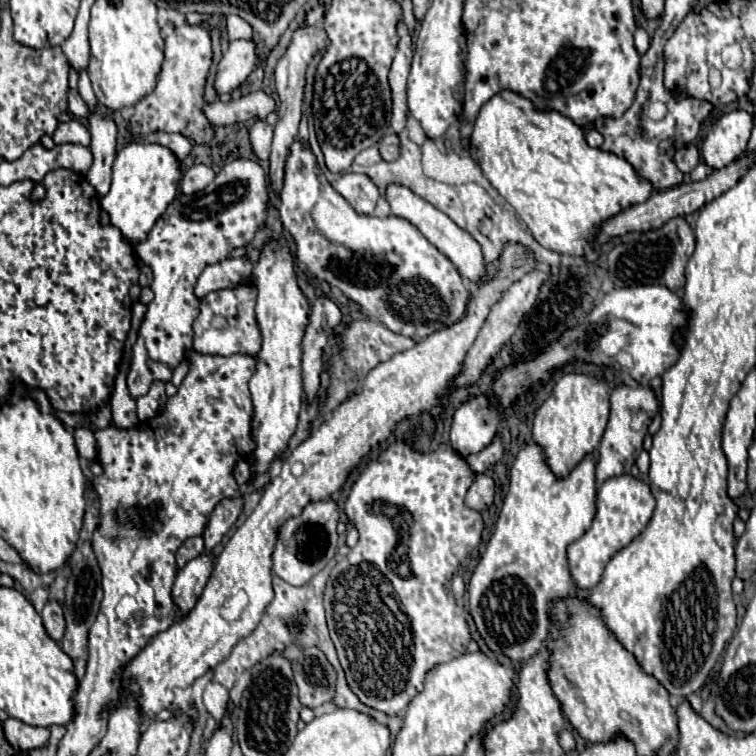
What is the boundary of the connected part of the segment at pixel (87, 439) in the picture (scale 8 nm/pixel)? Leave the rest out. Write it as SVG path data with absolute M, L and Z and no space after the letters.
M77 428L75 430L75 442L79 456L88 461L94 461L97 458L97 448L95 448L95 438L89 428Z

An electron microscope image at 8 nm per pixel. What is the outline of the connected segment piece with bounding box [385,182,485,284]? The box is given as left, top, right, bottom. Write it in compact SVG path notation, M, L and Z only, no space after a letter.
M397 182L387 186L385 200L389 202L391 214L411 222L437 250L441 250L457 266L461 276L469 278L473 284L483 280L483 276L485 276L485 262L483 262L483 254L481 254L479 244L465 230L457 228L457 224L453 224L453 220L449 220L449 216L445 216L441 210L437 210L433 204L429 204L421 196L417 196L411 188L407 188L403 184L397 184Z

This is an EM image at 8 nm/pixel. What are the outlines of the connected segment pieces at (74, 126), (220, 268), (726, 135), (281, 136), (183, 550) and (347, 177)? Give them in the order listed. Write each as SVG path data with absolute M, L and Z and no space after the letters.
M69 120L69 122L57 126L57 130L53 132L53 140L55 140L55 144L65 144L65 142L71 142L71 144L89 144L91 136L89 136L87 128L81 122Z
M225 258L221 262L209 264L195 284L195 296L201 300L209 292L233 288L251 278L249 258Z
M735 110L721 116L703 140L703 160L713 170L729 166L747 150L753 120L745 110Z
M315 6L307 10L305 14L305 26L299 26L293 32L291 44L287 46L283 58L279 60L275 68L275 86L279 94L279 122L275 124L275 136L273 136L273 150L269 158L269 186L275 196L281 194L283 182L285 182L285 162L289 156L289 148L297 140L297 130L299 130L299 120L301 120L301 104L303 104L303 86L305 86L305 72L309 62L313 60L313 54L325 46L325 34L323 34L323 8Z
M195 536L195 538L185 540L185 544L183 544L183 546L179 548L179 552L177 552L177 568L179 568L179 570L185 568L185 564L187 564L189 560L201 556L203 550L205 550L205 548L203 548L203 538L201 538L201 536Z
M343 174L333 182L333 188L351 204L357 214L373 214L379 200L377 186L363 174Z

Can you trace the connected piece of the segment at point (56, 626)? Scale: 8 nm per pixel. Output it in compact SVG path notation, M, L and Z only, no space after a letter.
M49 600L41 612L45 628L49 632L49 636L57 642L61 642L63 634L65 634L65 618L63 618L63 608L57 600Z

